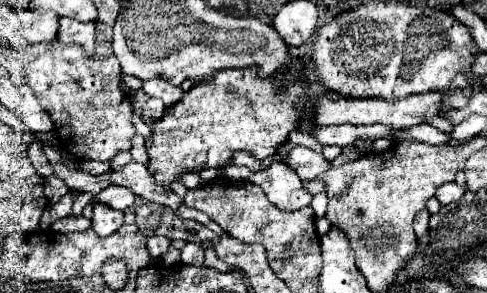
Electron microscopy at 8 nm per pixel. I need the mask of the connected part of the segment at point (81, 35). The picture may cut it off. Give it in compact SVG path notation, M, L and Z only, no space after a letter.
M59 17L59 29L57 39L61 43L79 43L85 47L85 51L91 55L95 45L95 23L79 23L69 17Z

